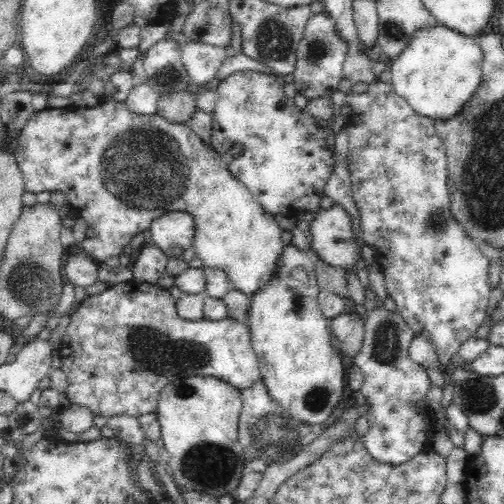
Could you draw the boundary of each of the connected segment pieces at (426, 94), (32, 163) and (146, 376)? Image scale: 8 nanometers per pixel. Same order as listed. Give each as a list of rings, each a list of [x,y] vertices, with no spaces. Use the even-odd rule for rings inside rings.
[[[439,23],[430,28],[420,28],[414,33],[410,45],[396,61],[389,61],[391,67],[394,91],[404,98],[416,114],[431,119],[446,121],[460,113],[464,106],[472,99],[482,81],[483,53],[478,39],[468,37]]]
[[[113,98],[101,100],[98,106],[94,107],[65,107],[65,108],[46,108],[42,111],[36,111],[33,116],[30,116],[26,126],[20,130],[18,135],[18,146],[12,153],[16,157],[16,162],[20,167],[23,175],[24,189],[26,192],[37,193],[50,191],[61,192],[66,195],[70,206],[69,208],[77,215],[86,221],[87,226],[93,228],[95,234],[92,237],[85,238],[78,244],[84,253],[91,256],[94,260],[99,261],[104,265],[104,261],[111,256],[119,256],[122,248],[126,246],[139,232],[148,233],[148,228],[153,220],[160,218],[164,213],[170,211],[188,212],[193,216],[196,223],[196,232],[192,247],[195,250],[195,256],[200,258],[204,267],[221,268],[230,279],[232,288],[251,296],[256,294],[260,288],[264,288],[264,284],[268,284],[268,280],[272,280],[272,274],[276,270],[276,264],[285,244],[282,241],[282,228],[276,223],[275,215],[266,212],[262,205],[253,197],[253,195],[236,180],[228,168],[228,163],[233,159],[230,153],[225,152],[220,154],[216,152],[211,145],[206,144],[196,136],[188,125],[172,123],[159,116],[140,115],[131,112],[122,102],[114,101]]]
[[[136,281],[110,284],[100,294],[88,295],[70,312],[70,324],[58,348],[61,369],[68,377],[65,395],[71,404],[85,406],[95,415],[125,414],[139,417],[155,412],[160,391],[176,378],[213,376],[243,389],[261,380],[260,361],[251,345],[248,322],[225,317],[220,320],[185,320],[176,312],[176,299],[158,284]]]

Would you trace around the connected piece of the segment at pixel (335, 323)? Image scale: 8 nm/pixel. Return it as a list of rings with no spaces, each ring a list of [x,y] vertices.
[[[356,311],[339,314],[328,322],[330,334],[337,336],[341,344],[341,353],[355,357],[364,340],[364,322]]]

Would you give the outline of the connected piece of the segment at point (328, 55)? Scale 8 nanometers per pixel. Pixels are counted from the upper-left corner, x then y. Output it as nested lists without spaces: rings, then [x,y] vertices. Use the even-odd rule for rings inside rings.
[[[326,12],[313,14],[306,23],[297,49],[296,69],[293,71],[297,93],[310,100],[339,91],[339,83],[344,78],[343,65],[348,57],[348,43],[338,35],[336,21]]]

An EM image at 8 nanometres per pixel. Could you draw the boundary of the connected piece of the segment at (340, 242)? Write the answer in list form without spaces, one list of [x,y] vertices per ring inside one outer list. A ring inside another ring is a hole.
[[[334,203],[328,210],[321,208],[316,211],[314,220],[310,222],[312,242],[310,251],[315,258],[320,258],[330,266],[344,269],[344,272],[352,269],[356,273],[357,247],[359,246],[354,240],[352,232],[352,222],[350,215],[341,205]]]

